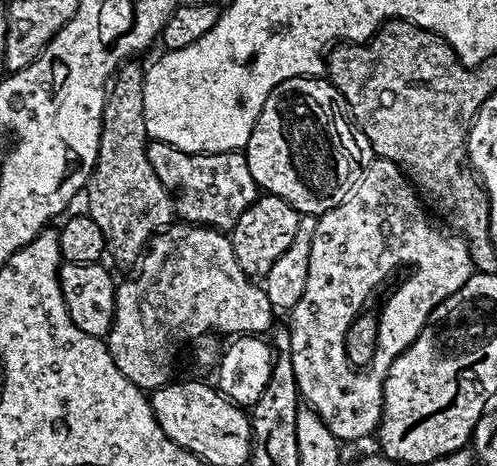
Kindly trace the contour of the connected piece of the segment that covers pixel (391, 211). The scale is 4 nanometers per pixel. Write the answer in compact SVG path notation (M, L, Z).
M372 159L363 169L363 176L354 190L333 210L323 213L315 221L313 246L309 250L309 278L305 278L305 294L297 306L289 309L291 329L291 357L293 374L297 374L300 397L306 407L311 408L324 420L325 426L340 442L358 442L374 433L383 417L384 369L378 366L366 370L356 370L341 352L341 342L355 316L364 311L371 291L390 274L394 268L411 266L407 281L383 304L378 313L379 337L376 344L374 363L380 366L391 364L417 338L417 334L427 325L434 308L449 294L453 294L474 275L471 249L459 234L438 232L427 221L428 209L410 180L396 164L388 160Z

